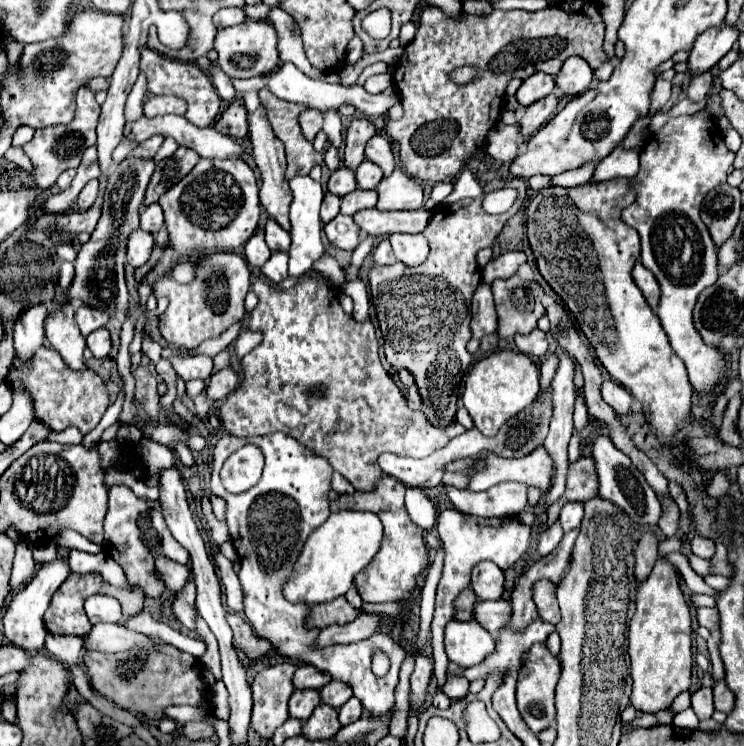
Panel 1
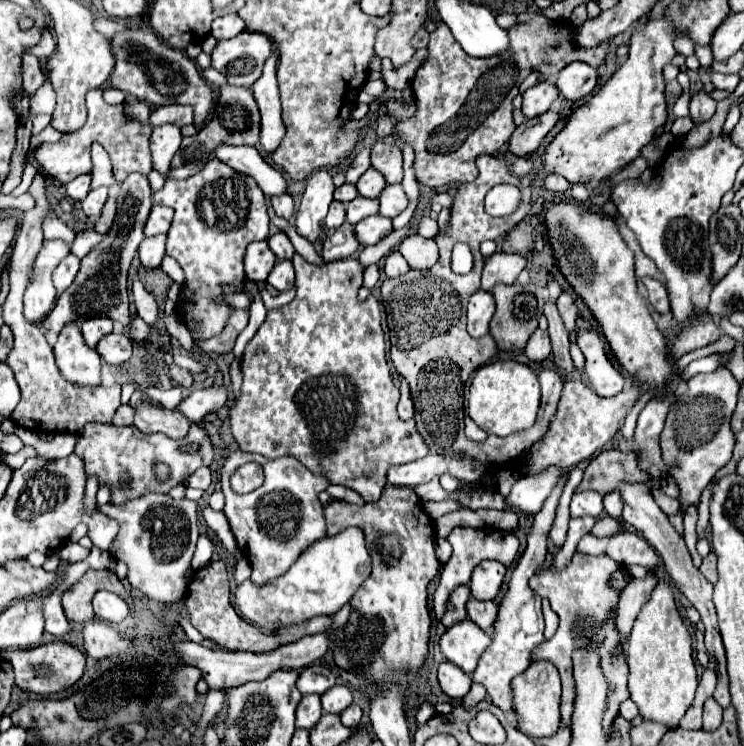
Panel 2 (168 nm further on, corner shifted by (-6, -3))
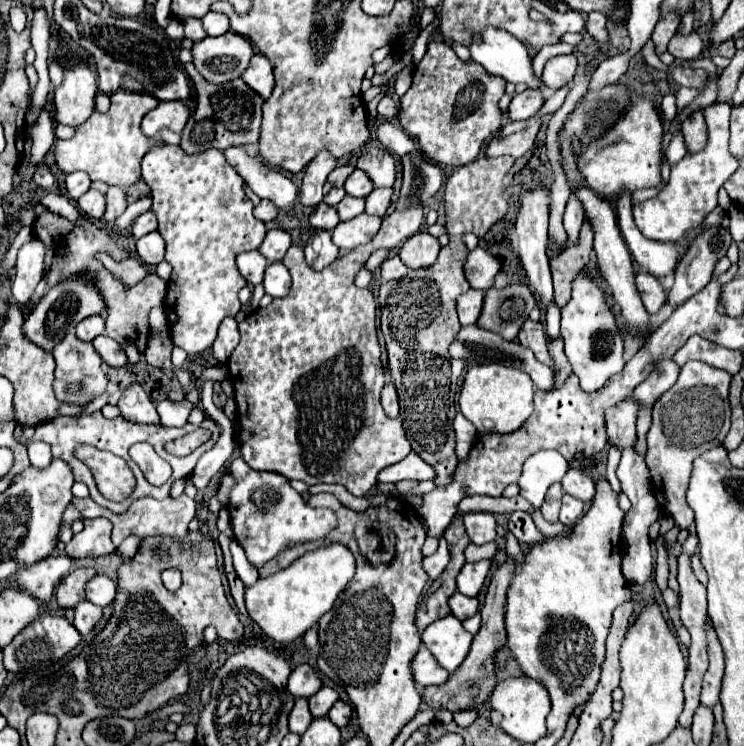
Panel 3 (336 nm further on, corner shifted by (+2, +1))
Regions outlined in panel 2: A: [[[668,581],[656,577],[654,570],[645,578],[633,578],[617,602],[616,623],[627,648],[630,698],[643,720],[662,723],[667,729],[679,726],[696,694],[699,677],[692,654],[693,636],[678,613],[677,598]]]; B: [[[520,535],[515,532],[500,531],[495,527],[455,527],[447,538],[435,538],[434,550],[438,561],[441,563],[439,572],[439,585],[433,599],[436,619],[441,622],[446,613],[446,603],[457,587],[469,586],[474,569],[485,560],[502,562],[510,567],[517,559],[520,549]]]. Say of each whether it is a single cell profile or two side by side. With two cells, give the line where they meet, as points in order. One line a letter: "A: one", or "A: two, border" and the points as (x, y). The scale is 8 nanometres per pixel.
A: two, border (658, 579), (651, 590), (650, 597), (635, 616), (626, 644)
B: two, border (447, 538), (446, 540), (451, 546), (451, 555), (443, 565)

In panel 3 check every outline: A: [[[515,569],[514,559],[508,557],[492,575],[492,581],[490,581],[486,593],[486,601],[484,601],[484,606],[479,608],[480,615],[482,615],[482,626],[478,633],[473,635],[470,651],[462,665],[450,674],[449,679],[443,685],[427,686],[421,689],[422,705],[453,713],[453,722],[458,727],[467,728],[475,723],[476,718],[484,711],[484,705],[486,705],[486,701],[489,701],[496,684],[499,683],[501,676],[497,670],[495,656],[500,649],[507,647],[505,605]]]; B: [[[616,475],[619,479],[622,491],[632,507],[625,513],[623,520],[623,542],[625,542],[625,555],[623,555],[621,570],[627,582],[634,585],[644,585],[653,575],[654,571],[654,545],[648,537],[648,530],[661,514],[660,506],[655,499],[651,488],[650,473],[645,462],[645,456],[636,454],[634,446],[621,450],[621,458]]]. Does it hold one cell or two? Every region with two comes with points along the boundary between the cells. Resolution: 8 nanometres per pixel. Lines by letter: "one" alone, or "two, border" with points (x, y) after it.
A: two, border (480, 713), (476, 709), (464, 709), (458, 710), (453, 714)
B: one

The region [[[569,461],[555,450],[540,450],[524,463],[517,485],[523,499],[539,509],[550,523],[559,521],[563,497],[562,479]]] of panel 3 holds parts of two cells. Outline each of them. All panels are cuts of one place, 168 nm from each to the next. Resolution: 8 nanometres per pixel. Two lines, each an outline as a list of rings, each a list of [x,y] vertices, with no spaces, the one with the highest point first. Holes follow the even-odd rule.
[[[540,450],[531,455],[524,463],[517,485],[523,499],[539,509],[545,495],[553,483],[562,482],[568,471],[569,461],[555,450]]]
[[[561,482],[553,483],[545,495],[542,506],[539,507],[540,513],[542,513],[546,521],[550,523],[559,521],[562,497],[563,488]]]

